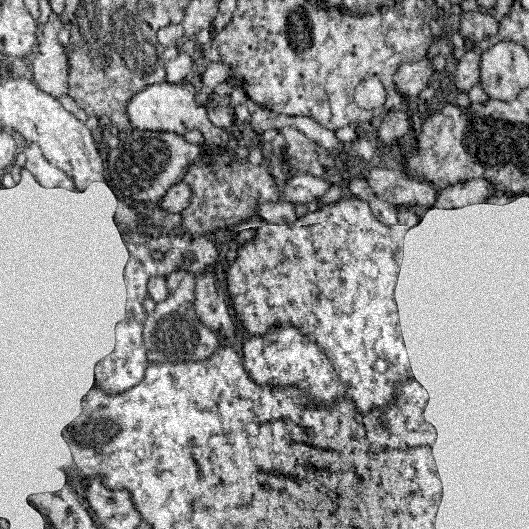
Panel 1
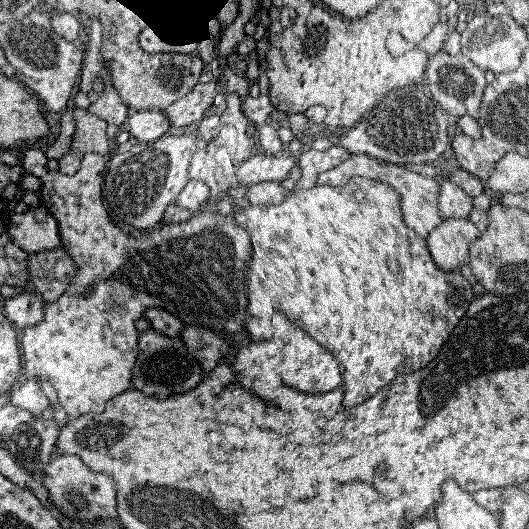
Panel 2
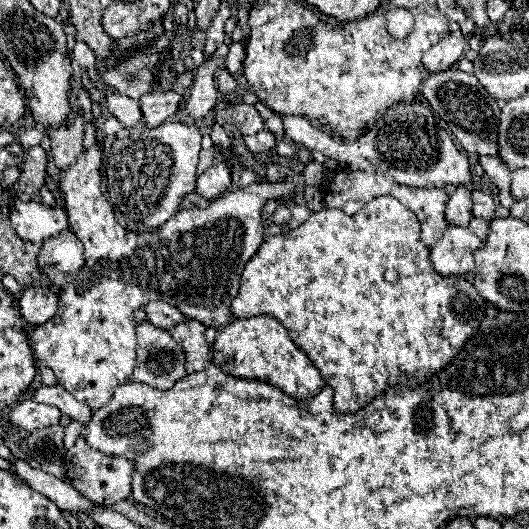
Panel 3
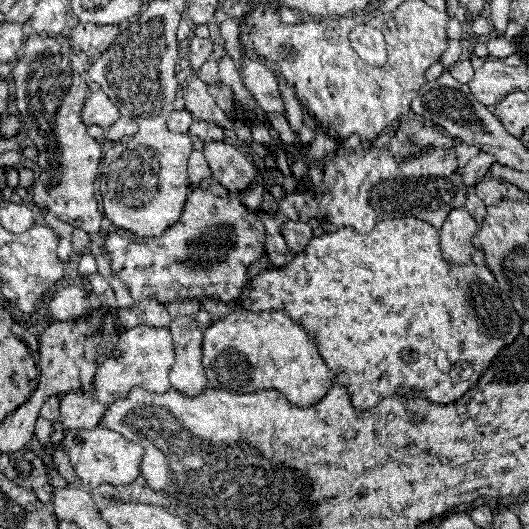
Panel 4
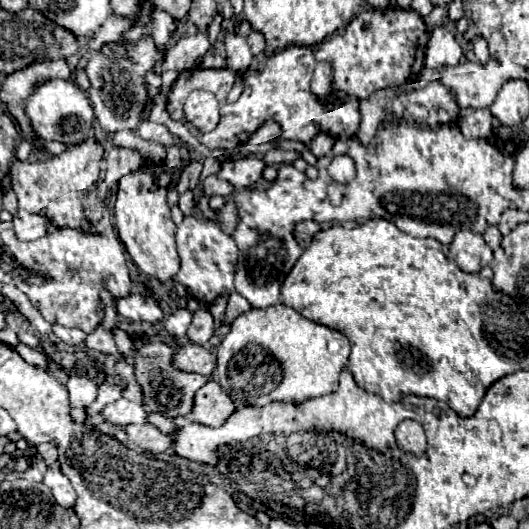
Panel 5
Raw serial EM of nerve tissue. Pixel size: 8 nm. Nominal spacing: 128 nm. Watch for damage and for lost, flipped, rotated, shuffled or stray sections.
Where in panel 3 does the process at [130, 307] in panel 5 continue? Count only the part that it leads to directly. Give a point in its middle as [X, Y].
[38, 304]

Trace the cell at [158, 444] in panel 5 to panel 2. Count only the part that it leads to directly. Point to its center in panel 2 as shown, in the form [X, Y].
[75, 490]

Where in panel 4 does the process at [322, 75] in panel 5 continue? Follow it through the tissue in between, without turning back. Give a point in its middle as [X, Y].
[369, 43]

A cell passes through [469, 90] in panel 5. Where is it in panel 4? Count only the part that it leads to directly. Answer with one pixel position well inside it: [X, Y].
[495, 81]

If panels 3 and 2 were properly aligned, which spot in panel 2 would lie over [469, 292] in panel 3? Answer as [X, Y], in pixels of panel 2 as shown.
[466, 282]

